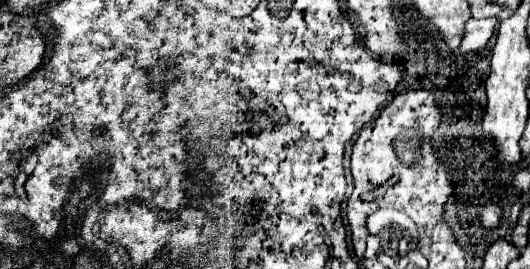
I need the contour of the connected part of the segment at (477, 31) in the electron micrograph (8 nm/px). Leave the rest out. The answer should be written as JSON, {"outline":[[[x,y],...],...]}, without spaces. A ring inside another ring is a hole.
{"outline":[[[471,17],[465,25],[463,39],[461,39],[461,45],[455,51],[455,55],[467,53],[467,51],[477,51],[477,49],[485,47],[495,31],[495,25],[497,25],[495,17],[491,17],[491,19],[473,19]]]}

